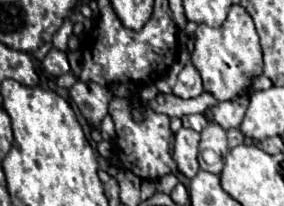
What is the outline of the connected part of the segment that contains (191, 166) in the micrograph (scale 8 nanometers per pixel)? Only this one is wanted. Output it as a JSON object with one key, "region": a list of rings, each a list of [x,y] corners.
{"region":[[[180,129],[174,139],[174,161],[178,165],[178,171],[184,173],[188,179],[194,179],[200,171],[198,165],[198,143],[200,135],[192,129]]]}

